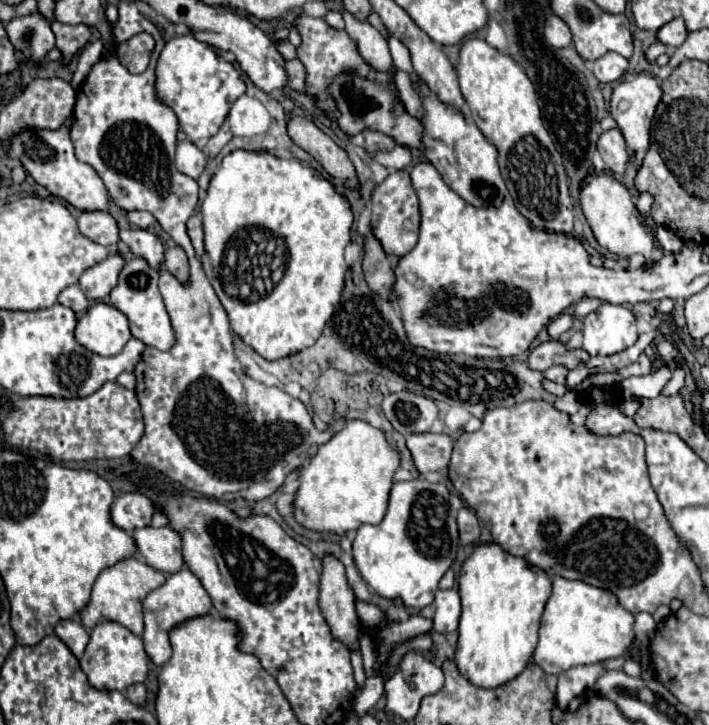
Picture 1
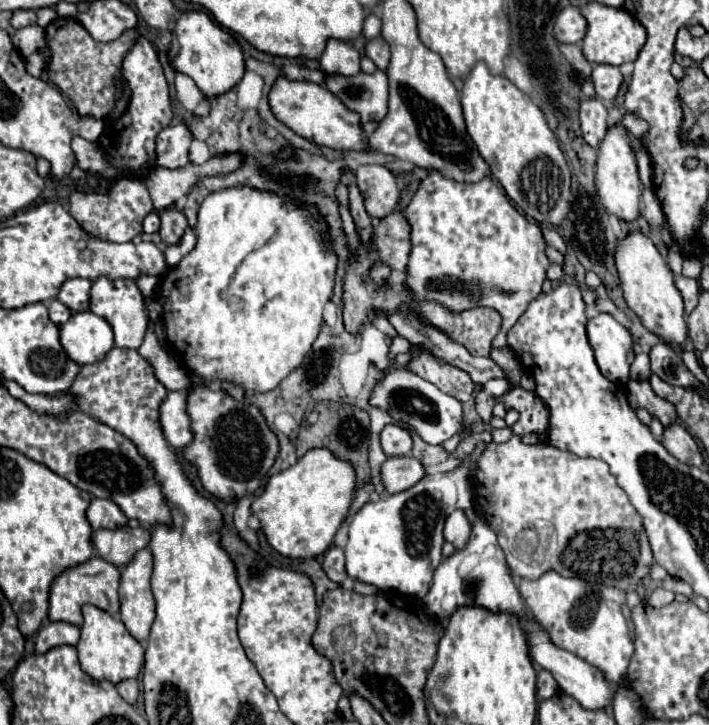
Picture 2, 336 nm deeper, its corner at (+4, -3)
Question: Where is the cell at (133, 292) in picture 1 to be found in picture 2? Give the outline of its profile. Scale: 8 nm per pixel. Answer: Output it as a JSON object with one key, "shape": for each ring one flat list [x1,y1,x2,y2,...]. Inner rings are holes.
{"shape":[[99,277,93,281,91,287,91,311,103,319,109,321,115,333,115,345,117,347,127,347,127,349,139,349,143,343,143,337,149,327,149,313,145,305,145,297,135,285,133,279,107,279]]}

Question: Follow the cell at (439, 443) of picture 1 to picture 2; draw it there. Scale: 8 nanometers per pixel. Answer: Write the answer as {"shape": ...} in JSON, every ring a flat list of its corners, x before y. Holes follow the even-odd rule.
{"shape":[[413,455,405,457,389,457,381,467,381,479,385,483,387,493,399,493,415,483,419,483,425,475,425,465]]}

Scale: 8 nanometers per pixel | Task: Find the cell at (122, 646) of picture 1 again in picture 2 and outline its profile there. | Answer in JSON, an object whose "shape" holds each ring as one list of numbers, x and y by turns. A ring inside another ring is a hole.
{"shape":[[93,605,83,607,83,617,85,623,81,627,81,639,77,643,77,653,79,653,79,663,83,671,93,677,95,681,109,681,113,685,125,681,125,679,135,679,143,667,143,645,135,641,123,623,109,615,107,611,101,611]]}

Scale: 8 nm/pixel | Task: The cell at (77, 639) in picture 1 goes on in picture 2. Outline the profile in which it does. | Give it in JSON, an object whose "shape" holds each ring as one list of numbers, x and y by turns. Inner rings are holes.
{"shape":[[45,623,37,635,35,641,35,651,37,653,45,653,51,647,59,647,59,645,77,645,79,641,79,627,71,625,71,623]]}

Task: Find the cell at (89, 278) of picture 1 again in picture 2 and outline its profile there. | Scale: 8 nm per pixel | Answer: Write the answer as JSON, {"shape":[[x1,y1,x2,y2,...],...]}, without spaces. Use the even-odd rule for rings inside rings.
{"shape":[[83,277,67,279,57,295,61,303,65,303,71,311,87,311,89,309,89,293,91,293,91,281]]}

